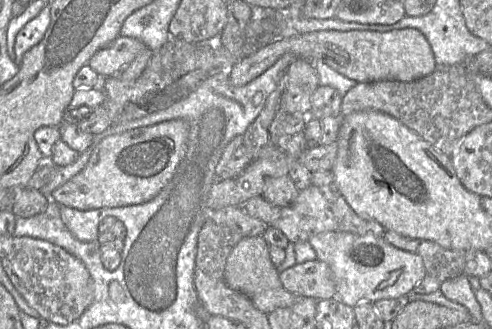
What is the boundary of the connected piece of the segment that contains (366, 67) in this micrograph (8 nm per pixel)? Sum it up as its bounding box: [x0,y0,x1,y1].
[229,28,437,87]

